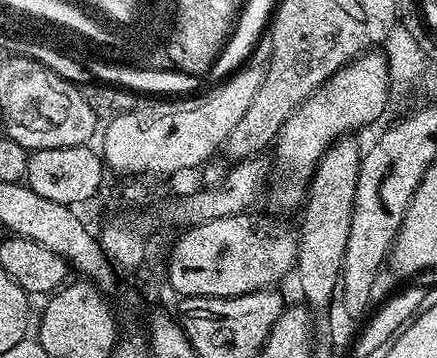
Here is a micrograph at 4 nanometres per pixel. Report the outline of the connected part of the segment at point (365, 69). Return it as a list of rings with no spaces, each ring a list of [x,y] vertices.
[[[367,52],[358,55],[354,61],[347,66],[343,66],[331,76],[331,78],[318,87],[313,94],[309,94],[299,105],[297,110],[291,112],[288,120],[278,132],[276,141],[273,143],[274,158],[272,164],[275,172],[272,178],[272,190],[274,186],[274,202],[282,210],[290,210],[293,206],[301,207],[307,197],[307,186],[317,168],[318,161],[334,142],[343,136],[349,135],[350,130],[357,126],[366,126],[369,122],[374,122],[382,114],[382,109],[386,106],[386,100],[391,99],[389,70],[386,64],[385,53]]]

